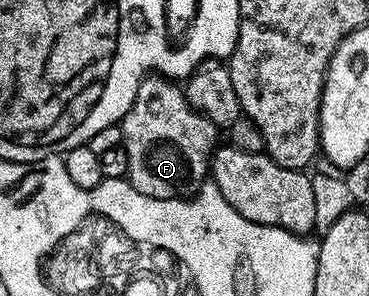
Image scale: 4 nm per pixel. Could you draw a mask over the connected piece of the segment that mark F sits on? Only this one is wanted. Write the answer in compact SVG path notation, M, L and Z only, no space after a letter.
M159 75L145 77L138 87L138 95L130 111L124 116L119 127L124 136L122 144L128 164L126 180L135 189L142 191L142 195L150 195L154 199L187 198L195 194L200 186L209 180L210 155L218 148L218 142L222 137L221 130L217 129L214 123L210 123L210 119L194 111L194 107L190 107L190 103L184 98L183 88L175 80Z

